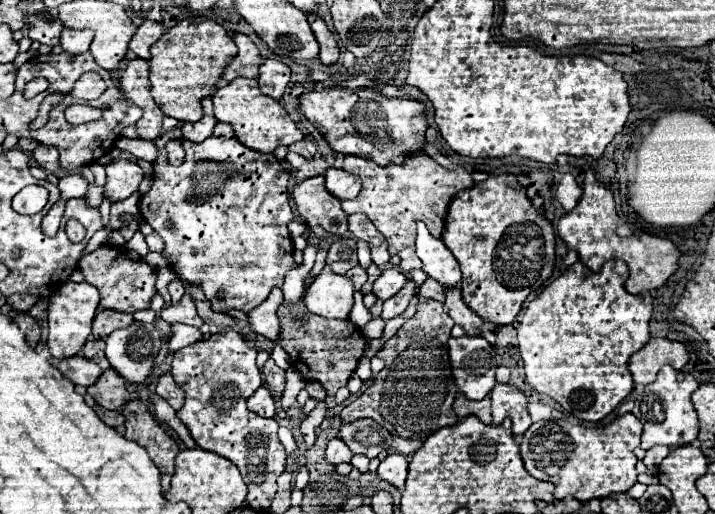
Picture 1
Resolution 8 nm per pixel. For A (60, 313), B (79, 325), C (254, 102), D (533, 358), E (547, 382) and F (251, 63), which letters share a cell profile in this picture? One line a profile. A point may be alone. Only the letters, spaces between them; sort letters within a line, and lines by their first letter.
A B
C
D E
F

